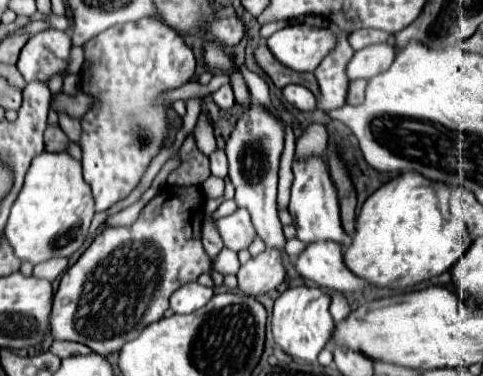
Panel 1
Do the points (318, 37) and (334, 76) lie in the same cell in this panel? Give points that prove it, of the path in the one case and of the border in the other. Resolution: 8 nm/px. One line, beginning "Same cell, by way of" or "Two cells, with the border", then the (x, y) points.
Two cells, with the border (313, 72), (316, 71), (319, 63), (328, 55), (328, 52), (333, 49), (336, 43), (335, 34), (329, 31), (328, 28)

